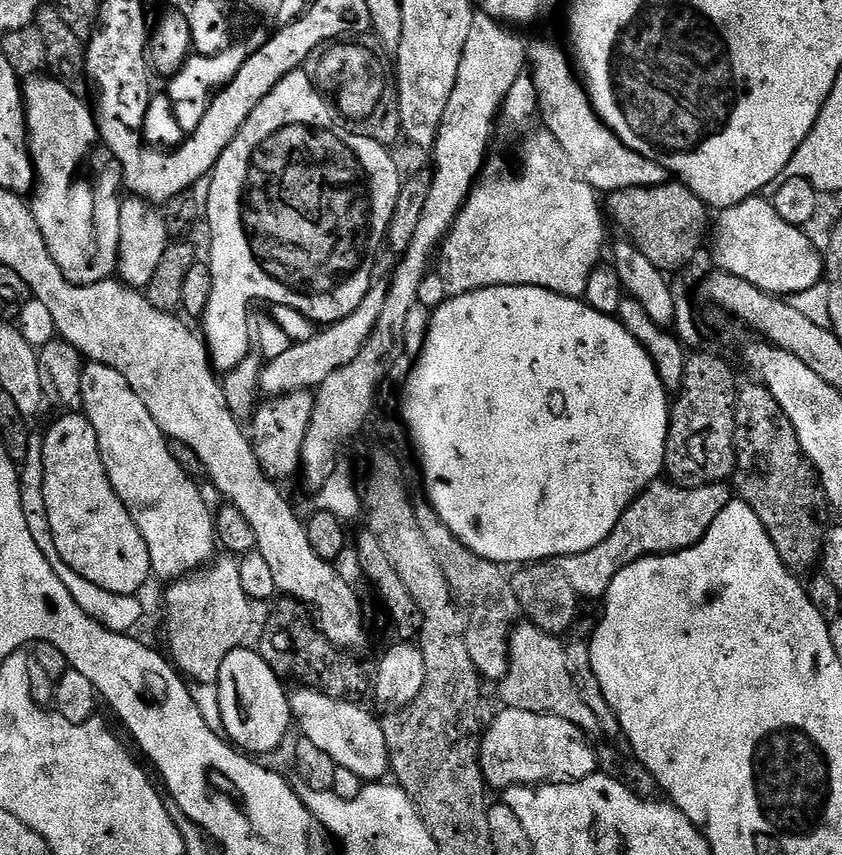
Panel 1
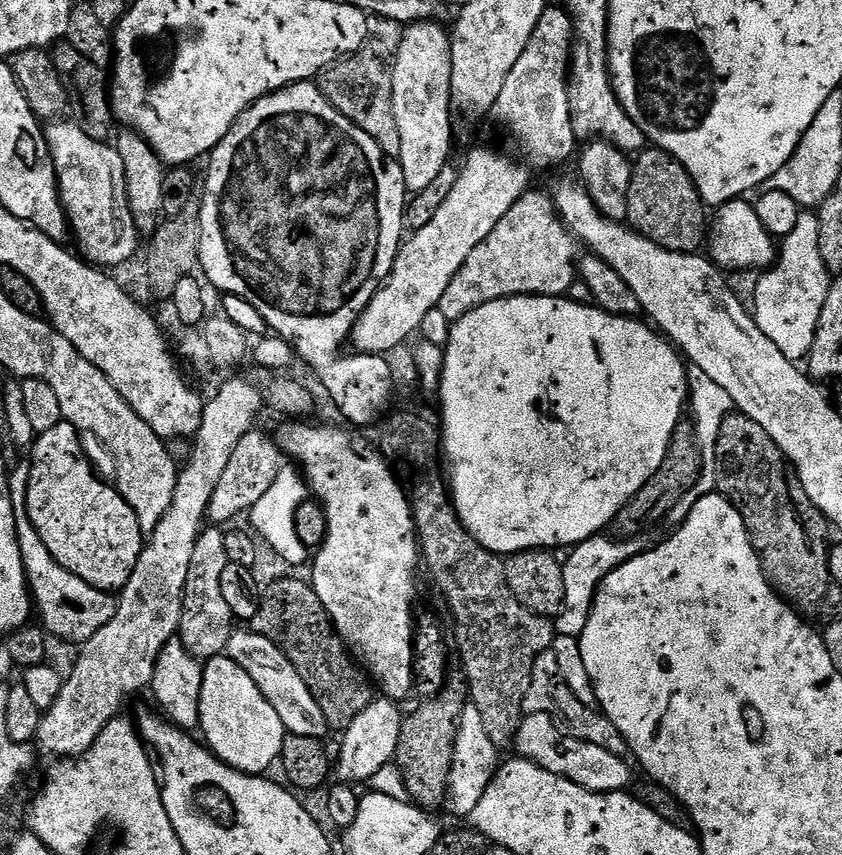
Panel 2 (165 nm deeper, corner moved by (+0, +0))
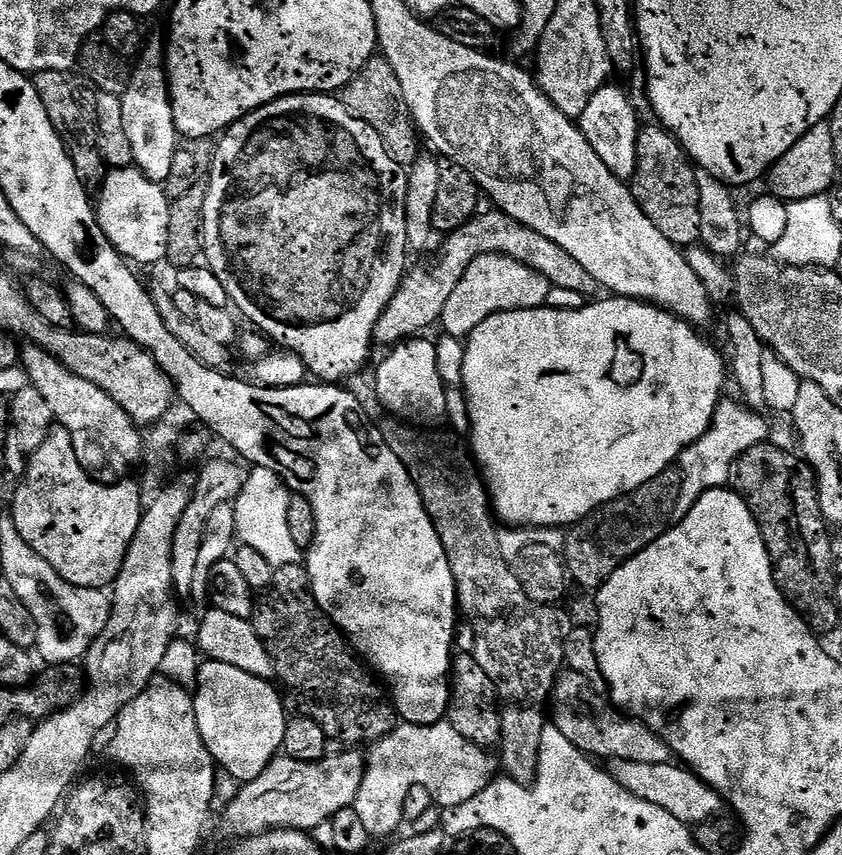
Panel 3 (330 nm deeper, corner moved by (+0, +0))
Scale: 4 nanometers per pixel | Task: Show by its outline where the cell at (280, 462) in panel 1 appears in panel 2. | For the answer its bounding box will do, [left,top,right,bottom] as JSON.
[209,430,284,524]

